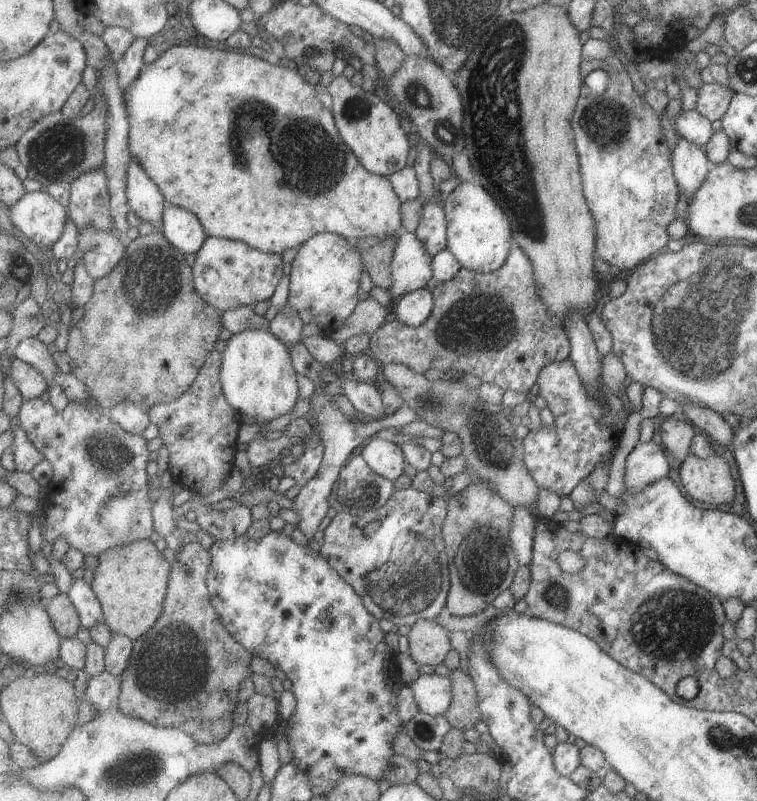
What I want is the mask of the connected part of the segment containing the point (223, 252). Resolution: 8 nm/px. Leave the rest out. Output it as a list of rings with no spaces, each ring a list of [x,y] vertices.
[[[207,237],[192,265],[199,294],[223,312],[238,306],[253,306],[261,300],[269,303],[283,278],[283,266],[285,262],[279,253],[266,253],[246,242],[221,237]]]

